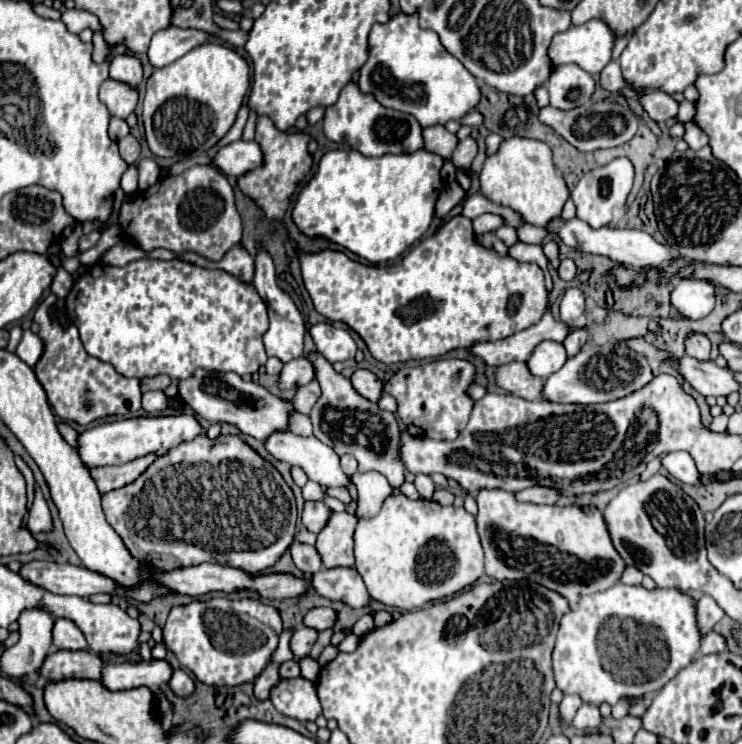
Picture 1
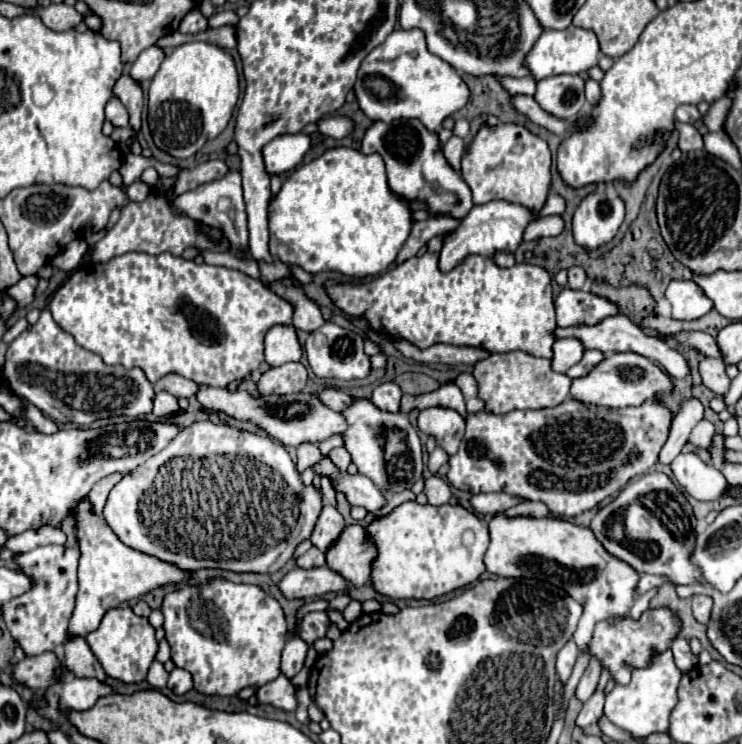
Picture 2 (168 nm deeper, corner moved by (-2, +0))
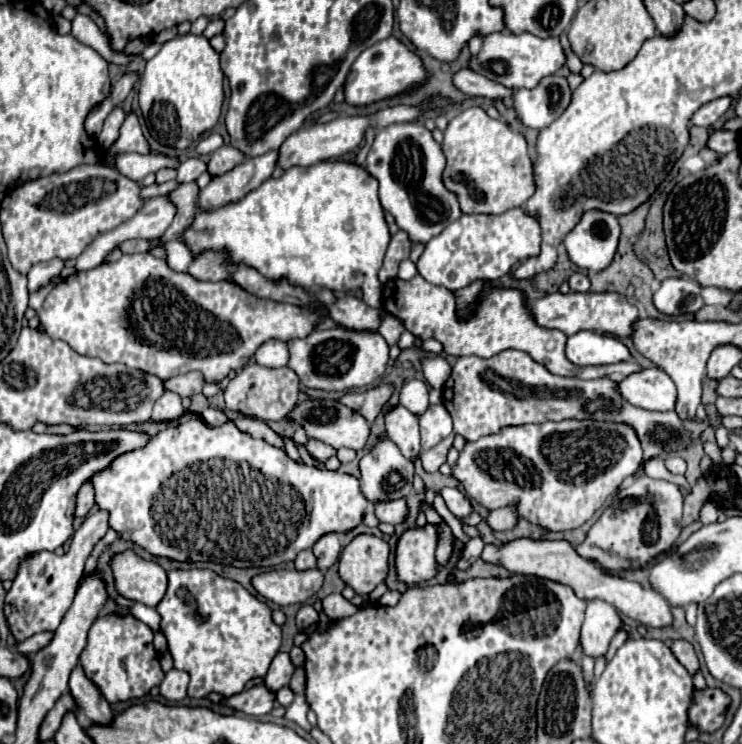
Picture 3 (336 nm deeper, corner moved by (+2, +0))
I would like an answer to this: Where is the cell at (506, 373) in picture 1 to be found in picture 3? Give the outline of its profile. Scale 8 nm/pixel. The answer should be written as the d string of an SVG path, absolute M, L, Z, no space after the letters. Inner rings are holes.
M504 349L494 357L458 357L452 367L452 375L444 389L444 407L448 409L454 431L452 437L462 435L466 441L476 441L490 433L500 433L506 425L526 425L542 421L564 419L594 419L614 421L630 425L638 433L638 441L644 451L644 459L670 457L682 453L700 441L706 421L690 419L682 421L674 411L648 411L630 405L618 391L612 379L578 379L552 375L544 365L536 363L528 353L518 349Z

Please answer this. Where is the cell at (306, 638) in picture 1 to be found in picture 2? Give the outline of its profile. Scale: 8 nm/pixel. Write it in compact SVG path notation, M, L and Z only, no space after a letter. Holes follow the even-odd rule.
M290 637L286 641L286 647L282 651L282 673L292 679L304 665L304 659L308 655L308 647L306 641L302 641L302 637Z

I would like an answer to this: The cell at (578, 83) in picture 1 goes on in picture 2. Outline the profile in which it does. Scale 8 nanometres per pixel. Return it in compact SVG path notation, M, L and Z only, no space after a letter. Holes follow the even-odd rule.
M554 75L538 81L534 99L560 119L572 119L586 107L584 79L580 75Z

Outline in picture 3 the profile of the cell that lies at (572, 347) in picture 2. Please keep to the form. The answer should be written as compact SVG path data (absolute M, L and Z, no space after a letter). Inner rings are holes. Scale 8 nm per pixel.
M578 331L568 337L566 357L574 365L610 365L630 361L632 355L628 347L612 335L596 331Z

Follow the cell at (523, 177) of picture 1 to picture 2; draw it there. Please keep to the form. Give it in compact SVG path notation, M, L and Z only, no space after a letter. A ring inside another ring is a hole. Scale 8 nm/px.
M500 123L494 129L484 125L462 157L462 175L472 189L476 205L504 199L510 203L518 203L530 209L532 213L538 213L538 209L546 205L552 181L550 167L552 167L552 151L546 145L546 141L530 133L526 127L514 123L506 125Z

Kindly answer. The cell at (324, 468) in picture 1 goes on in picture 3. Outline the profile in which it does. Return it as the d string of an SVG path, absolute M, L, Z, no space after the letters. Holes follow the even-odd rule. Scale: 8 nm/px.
M398 499L398 501L388 501L388 503L376 503L376 517L382 523L392 523L392 525L400 525L406 521L408 517L408 503L406 499Z

